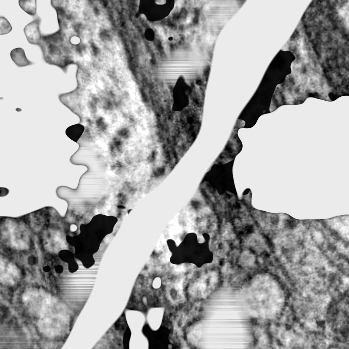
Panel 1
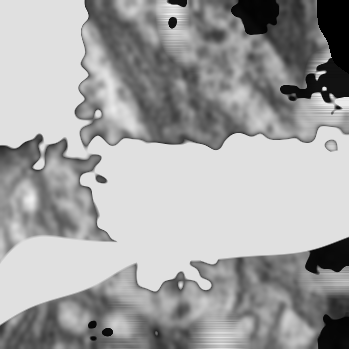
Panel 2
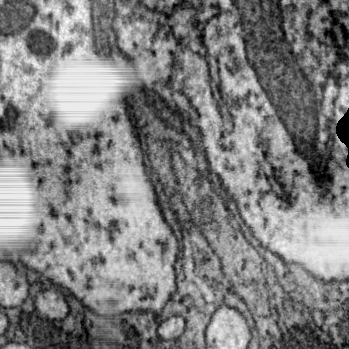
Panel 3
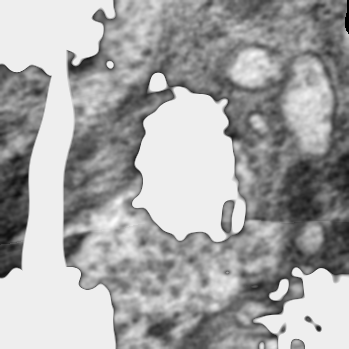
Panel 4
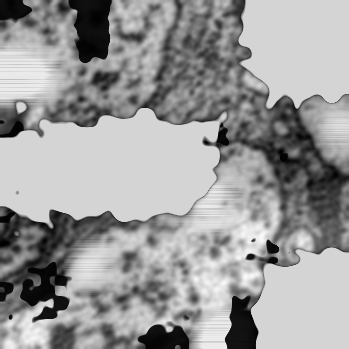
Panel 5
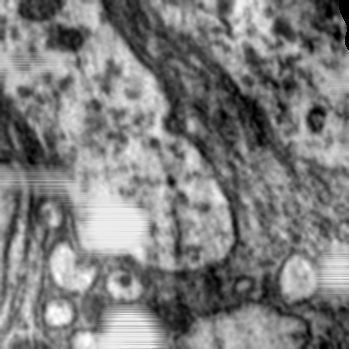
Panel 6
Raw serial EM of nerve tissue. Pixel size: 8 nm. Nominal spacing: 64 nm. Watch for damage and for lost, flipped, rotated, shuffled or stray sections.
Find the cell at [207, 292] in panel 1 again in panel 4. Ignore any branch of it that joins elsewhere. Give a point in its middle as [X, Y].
[257, 120]

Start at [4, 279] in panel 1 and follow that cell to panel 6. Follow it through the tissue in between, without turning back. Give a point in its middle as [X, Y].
[60, 313]

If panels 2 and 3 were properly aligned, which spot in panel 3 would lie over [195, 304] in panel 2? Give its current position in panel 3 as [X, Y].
[125, 295]

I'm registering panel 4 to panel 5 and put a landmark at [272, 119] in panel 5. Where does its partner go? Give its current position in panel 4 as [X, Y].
[248, 111]

